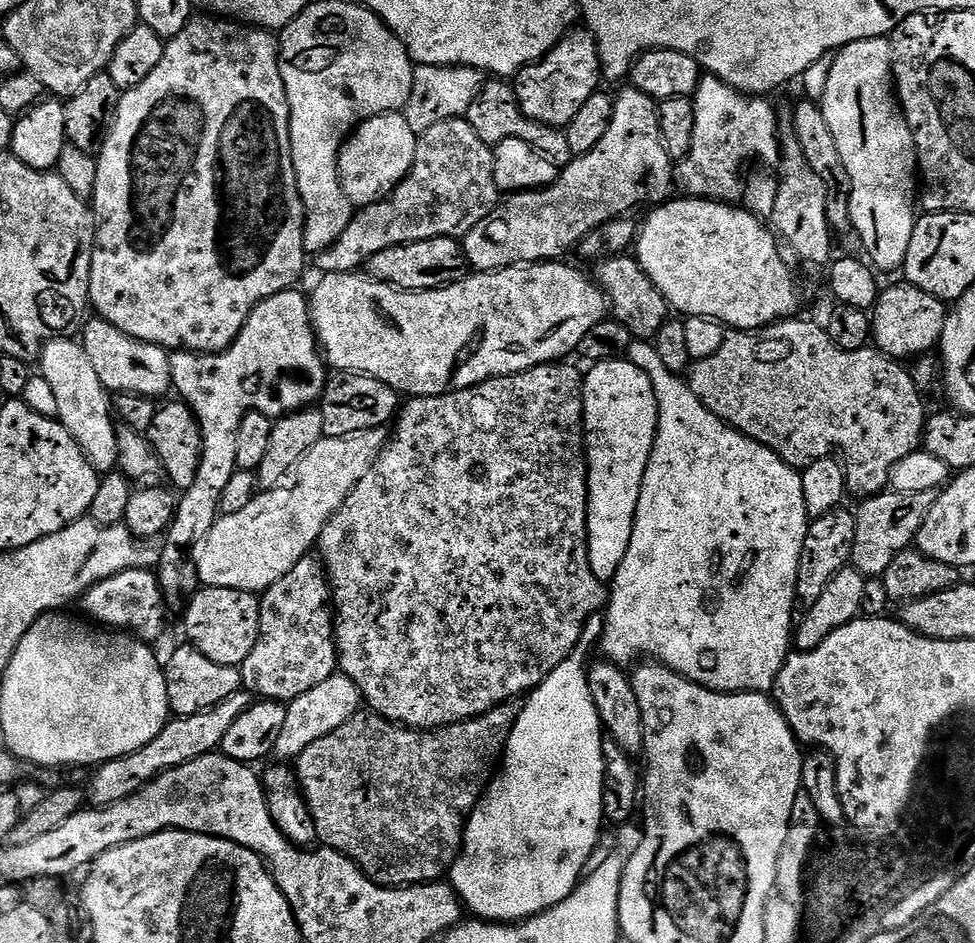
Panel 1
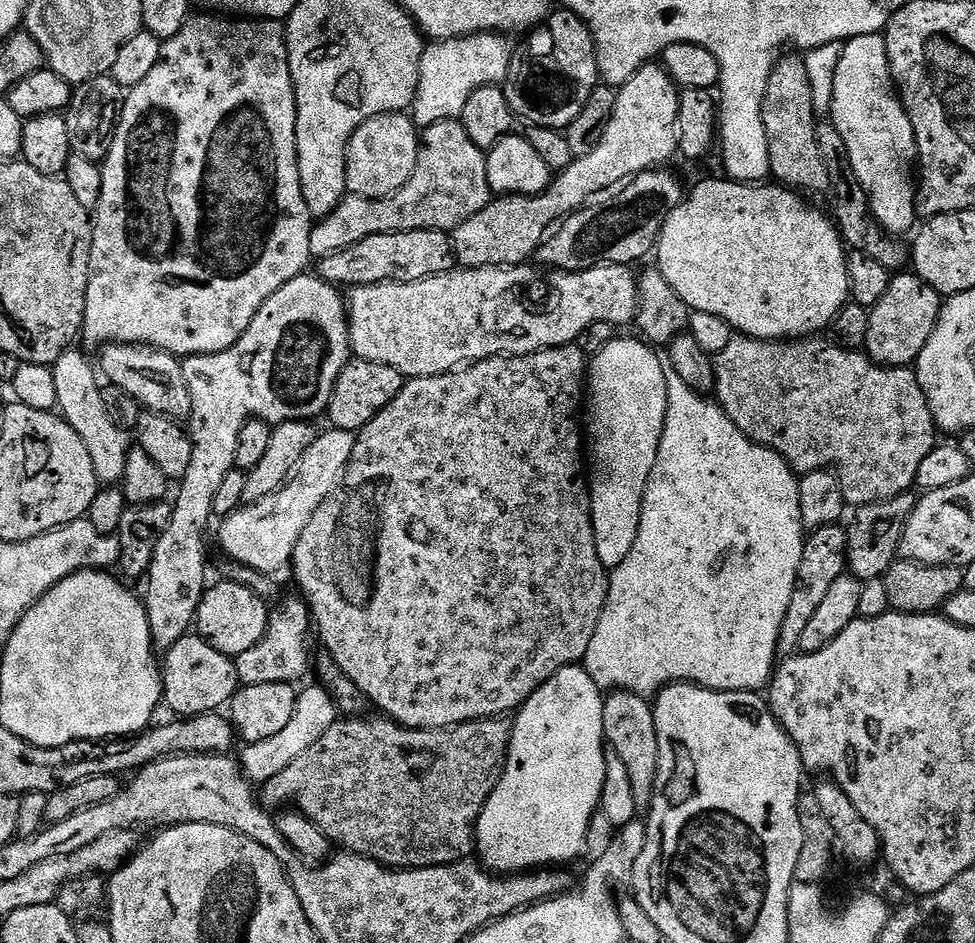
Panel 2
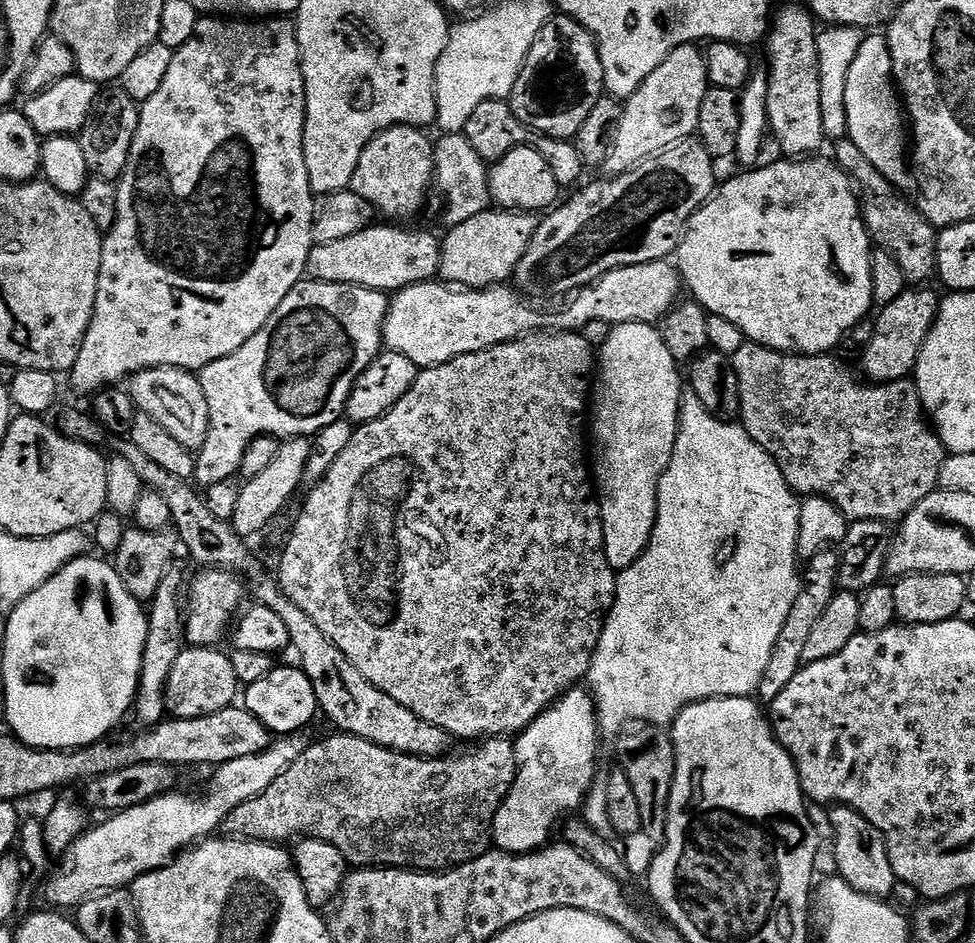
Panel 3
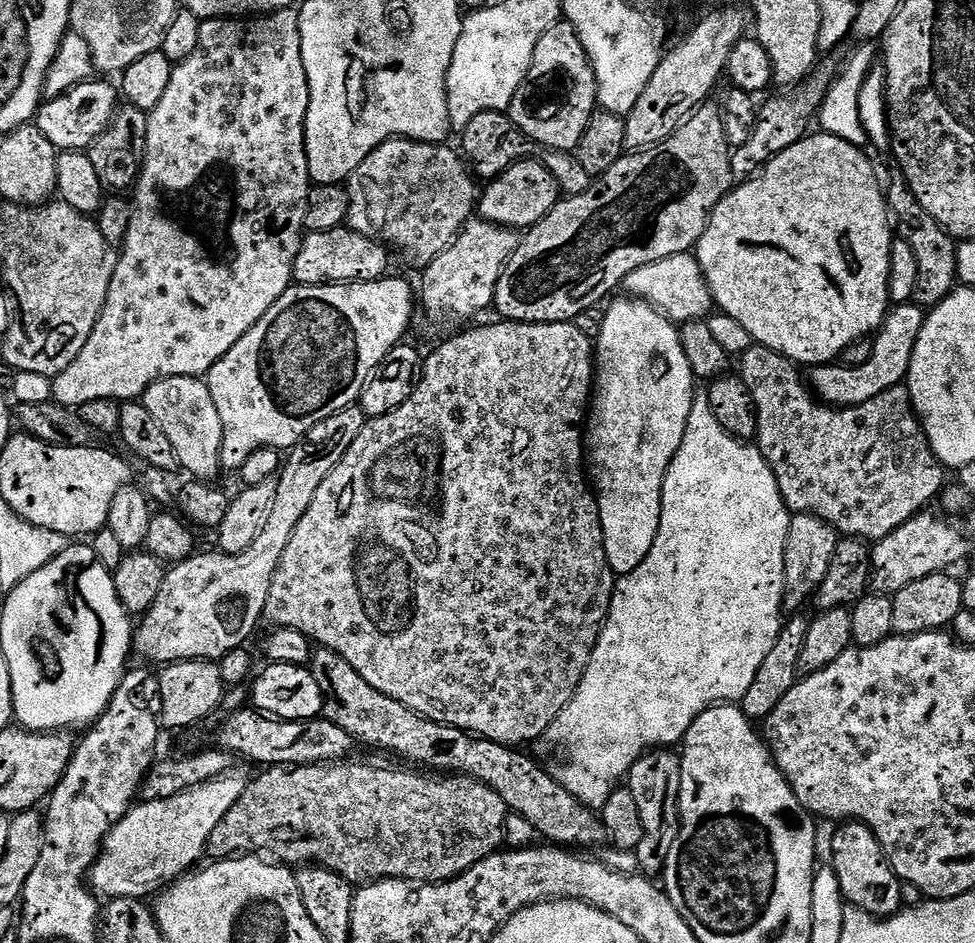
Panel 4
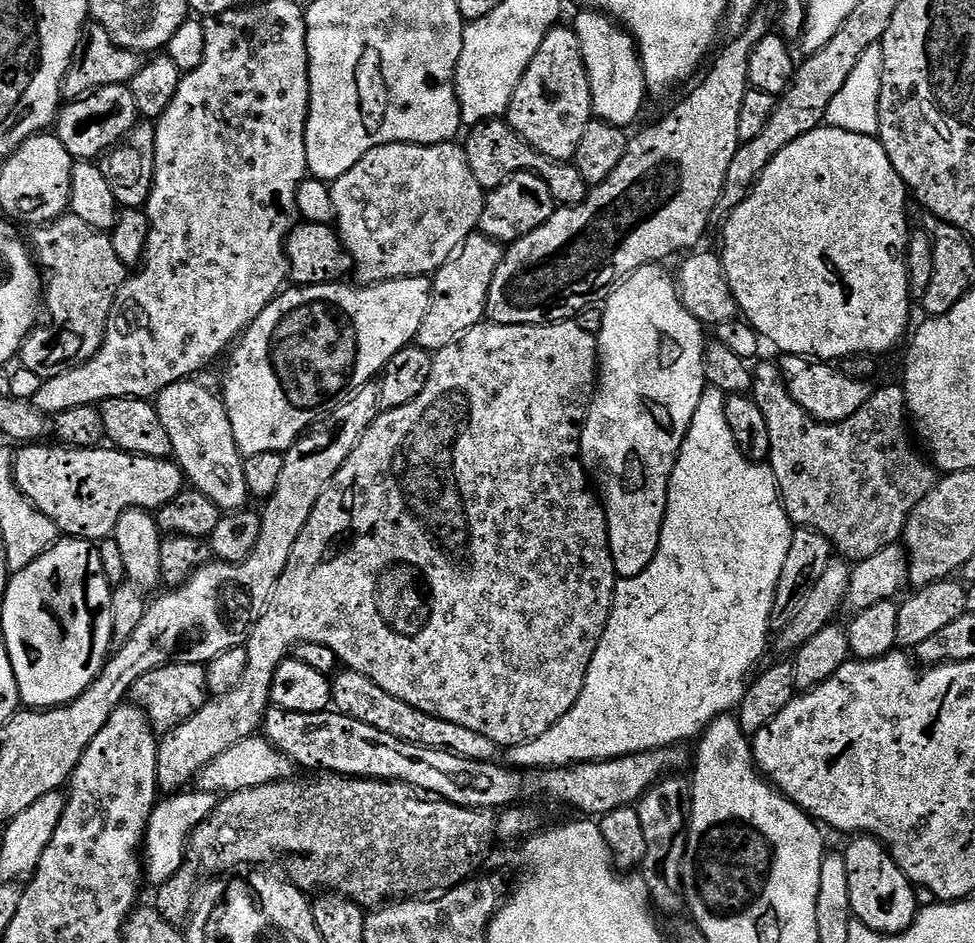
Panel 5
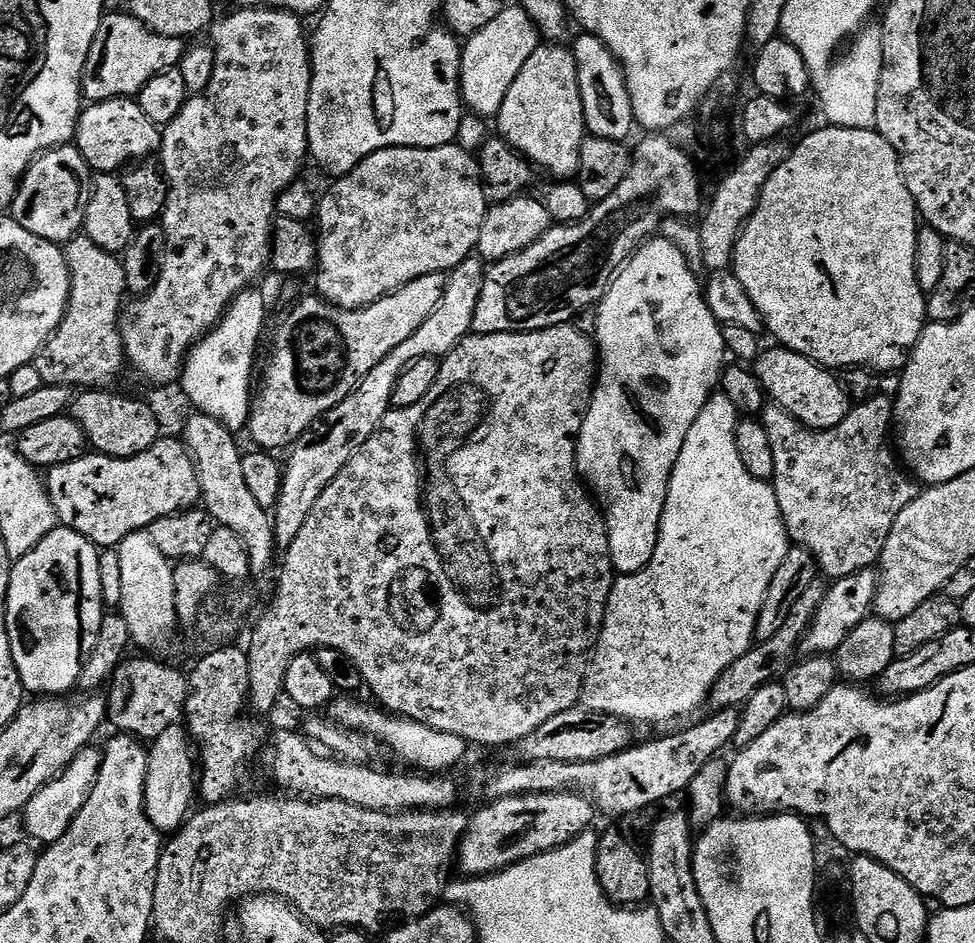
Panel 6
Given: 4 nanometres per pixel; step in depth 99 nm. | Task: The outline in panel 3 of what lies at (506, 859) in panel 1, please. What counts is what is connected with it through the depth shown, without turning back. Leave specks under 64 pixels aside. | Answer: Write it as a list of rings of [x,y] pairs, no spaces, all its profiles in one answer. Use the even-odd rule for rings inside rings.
[[[587,691],[565,692],[515,737],[516,780],[492,819],[492,843],[502,852],[534,852],[553,839],[552,827],[563,812],[579,809],[596,772],[596,705]]]

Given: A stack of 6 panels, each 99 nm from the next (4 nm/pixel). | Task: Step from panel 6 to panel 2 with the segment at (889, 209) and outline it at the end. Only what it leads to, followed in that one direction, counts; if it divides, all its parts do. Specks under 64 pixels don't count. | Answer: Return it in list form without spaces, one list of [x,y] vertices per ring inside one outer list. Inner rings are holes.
[[[719,178],[720,180],[704,180],[696,184],[681,200],[680,204],[672,209],[666,218],[660,238],[656,241],[654,260],[661,274],[674,286],[674,294],[686,302],[692,312],[705,312],[721,316],[737,333],[746,336],[755,336],[758,340],[783,341],[785,338],[812,338],[823,330],[831,329],[832,320],[849,303],[852,287],[850,286],[850,270],[848,269],[849,253],[846,251],[844,237],[836,227],[836,221],[831,215],[819,212],[807,204],[801,193],[781,186],[776,182],[761,184],[739,184],[736,180]]]

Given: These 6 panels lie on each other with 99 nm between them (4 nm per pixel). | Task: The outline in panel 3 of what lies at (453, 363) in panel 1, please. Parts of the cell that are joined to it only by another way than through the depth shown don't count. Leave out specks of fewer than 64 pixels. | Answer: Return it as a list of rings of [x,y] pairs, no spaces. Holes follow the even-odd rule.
[[[655,260],[634,266],[610,270],[593,284],[571,293],[568,305],[549,318],[547,327],[562,332],[580,330],[588,322],[603,321],[611,326],[618,324],[651,324],[663,320],[670,309],[681,299],[682,281],[675,263]],[[444,282],[411,284],[409,288],[401,288],[391,297],[384,319],[384,344],[389,352],[406,354],[406,358],[410,358],[410,362],[414,362],[417,369],[433,368],[462,354],[481,352],[504,344],[507,340],[517,340],[527,333],[543,329],[543,318],[527,303],[531,304],[512,286],[457,290]]]

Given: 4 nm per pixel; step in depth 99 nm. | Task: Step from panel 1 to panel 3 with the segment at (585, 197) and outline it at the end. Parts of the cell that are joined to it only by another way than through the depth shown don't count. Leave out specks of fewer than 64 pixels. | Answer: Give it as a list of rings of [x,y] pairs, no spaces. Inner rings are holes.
[[[683,44],[675,48],[662,62],[662,66],[658,66],[654,74],[650,74],[650,78],[642,81],[638,90],[634,90],[634,94],[623,101],[624,113],[612,139],[612,150],[602,165],[609,177],[621,176],[635,164],[641,164],[671,144],[697,135],[702,98],[706,98],[710,87],[708,61],[705,53],[698,49],[696,44]],[[489,210],[482,214],[474,214],[474,218],[466,218],[466,222],[461,224],[453,224],[447,229],[448,233],[443,233],[442,243],[440,246],[440,271],[438,273],[441,281],[447,282],[452,286],[459,286],[461,289],[466,288],[491,288],[493,286],[503,285],[505,282],[511,281],[516,274],[518,262],[522,262],[522,254],[526,254],[526,250],[530,246],[530,242],[536,233],[537,217],[530,212],[509,212],[507,210]]]

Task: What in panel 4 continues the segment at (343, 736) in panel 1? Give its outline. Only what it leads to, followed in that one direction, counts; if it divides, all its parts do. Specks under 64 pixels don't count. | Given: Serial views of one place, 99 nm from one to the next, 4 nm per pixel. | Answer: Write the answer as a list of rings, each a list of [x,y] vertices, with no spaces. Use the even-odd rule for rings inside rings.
[[[345,758],[343,760],[329,760],[326,764],[301,764],[299,766],[272,766],[264,772],[260,777],[253,779],[249,783],[248,788],[242,794],[242,798],[238,798],[238,802],[234,802],[234,806],[230,806],[230,811],[226,813],[226,818],[222,818],[222,822],[218,822],[218,826],[214,826],[214,834],[210,834],[208,839],[207,851],[209,853],[216,852],[219,848],[236,848],[232,850],[260,850],[256,848],[265,848],[268,853],[271,854],[277,861],[283,862],[288,866],[303,866],[305,864],[321,864],[324,868],[330,868],[342,874],[347,878],[354,886],[363,886],[366,884],[371,884],[373,880],[407,880],[409,882],[415,882],[417,885],[422,884],[441,884],[443,880],[453,880],[456,876],[461,876],[466,870],[470,870],[470,866],[474,866],[478,862],[485,860],[487,856],[492,856],[495,852],[501,851],[502,845],[505,843],[506,837],[504,835],[504,824],[508,821],[510,811],[506,802],[499,797],[498,793],[491,788],[488,784],[484,784],[482,781],[473,779],[469,775],[465,774],[430,774],[434,776],[427,776],[429,774],[424,770],[416,770],[420,772],[411,772],[411,767],[402,766],[406,768],[383,768],[380,764],[367,764],[364,760],[352,760],[353,758]]]

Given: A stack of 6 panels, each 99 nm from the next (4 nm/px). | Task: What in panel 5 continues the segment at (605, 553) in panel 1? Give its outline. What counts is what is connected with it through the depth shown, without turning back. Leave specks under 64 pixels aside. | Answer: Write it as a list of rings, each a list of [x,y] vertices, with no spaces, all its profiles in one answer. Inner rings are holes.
[[[660,264],[642,266],[606,301],[598,335],[596,394],[588,407],[588,416],[580,435],[580,461],[584,464],[584,471],[594,477],[603,503],[614,570],[620,578],[634,578],[642,574],[658,550],[664,515],[668,509],[668,483],[696,408],[706,391],[705,325],[699,324],[696,332],[692,332],[692,324],[696,320],[694,314],[690,314],[680,300],[677,281],[673,277],[671,280],[662,269]]]

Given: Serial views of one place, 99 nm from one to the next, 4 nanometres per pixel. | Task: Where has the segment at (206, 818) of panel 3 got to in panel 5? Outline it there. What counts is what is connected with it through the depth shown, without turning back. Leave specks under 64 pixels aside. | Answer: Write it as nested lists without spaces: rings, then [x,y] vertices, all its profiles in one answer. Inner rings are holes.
[[[184,790],[179,794],[168,794],[157,803],[156,809],[150,814],[150,822],[144,831],[142,845],[142,872],[152,886],[164,884],[172,878],[186,862],[188,839],[192,831],[213,812],[218,803],[215,792],[197,792]]]

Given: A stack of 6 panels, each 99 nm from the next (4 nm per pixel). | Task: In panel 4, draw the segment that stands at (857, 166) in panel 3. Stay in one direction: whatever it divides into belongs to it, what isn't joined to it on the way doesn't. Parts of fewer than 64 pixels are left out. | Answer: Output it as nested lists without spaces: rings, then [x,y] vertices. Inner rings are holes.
[[[899,170],[879,173],[880,187],[884,189],[884,198],[888,202],[891,219],[898,225],[899,239],[905,240],[918,258],[918,282],[916,283],[915,303],[925,310],[931,310],[947,298],[958,284],[956,275],[957,241],[937,220],[930,218],[926,210],[914,198],[908,189],[908,183]]]

